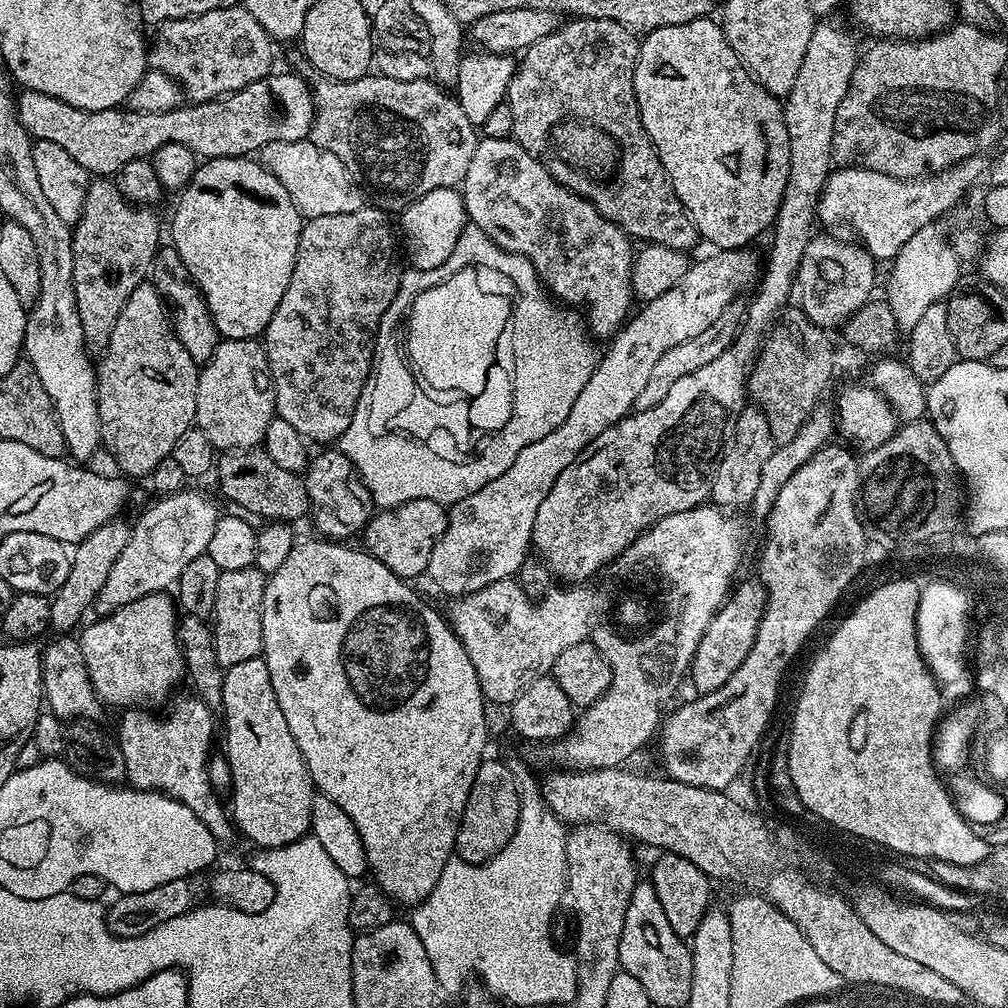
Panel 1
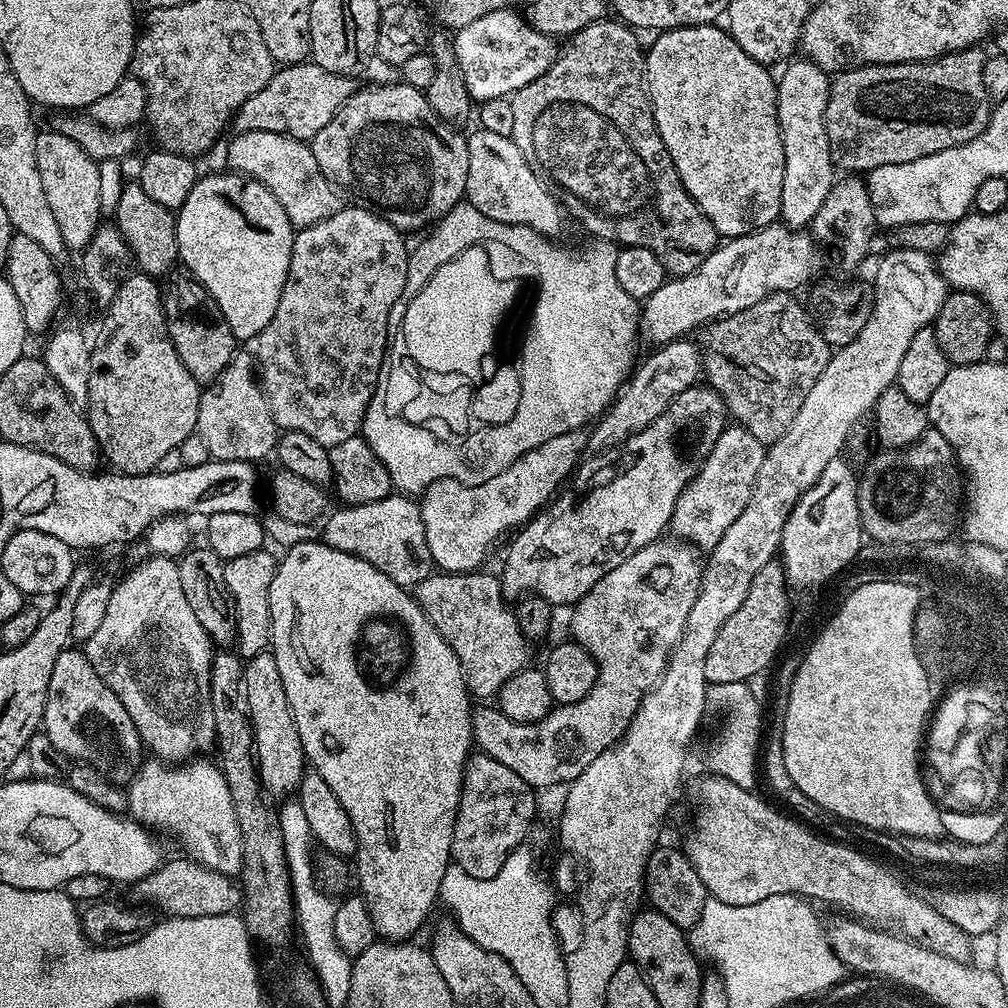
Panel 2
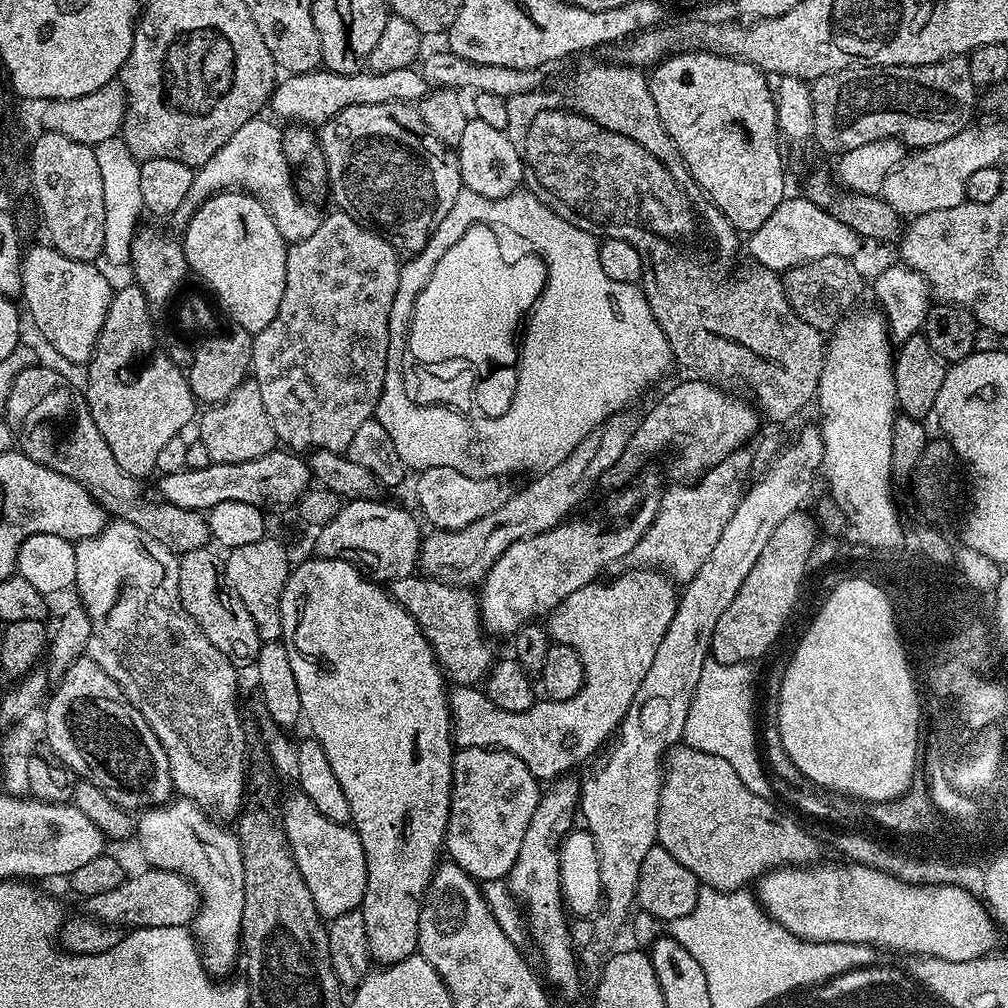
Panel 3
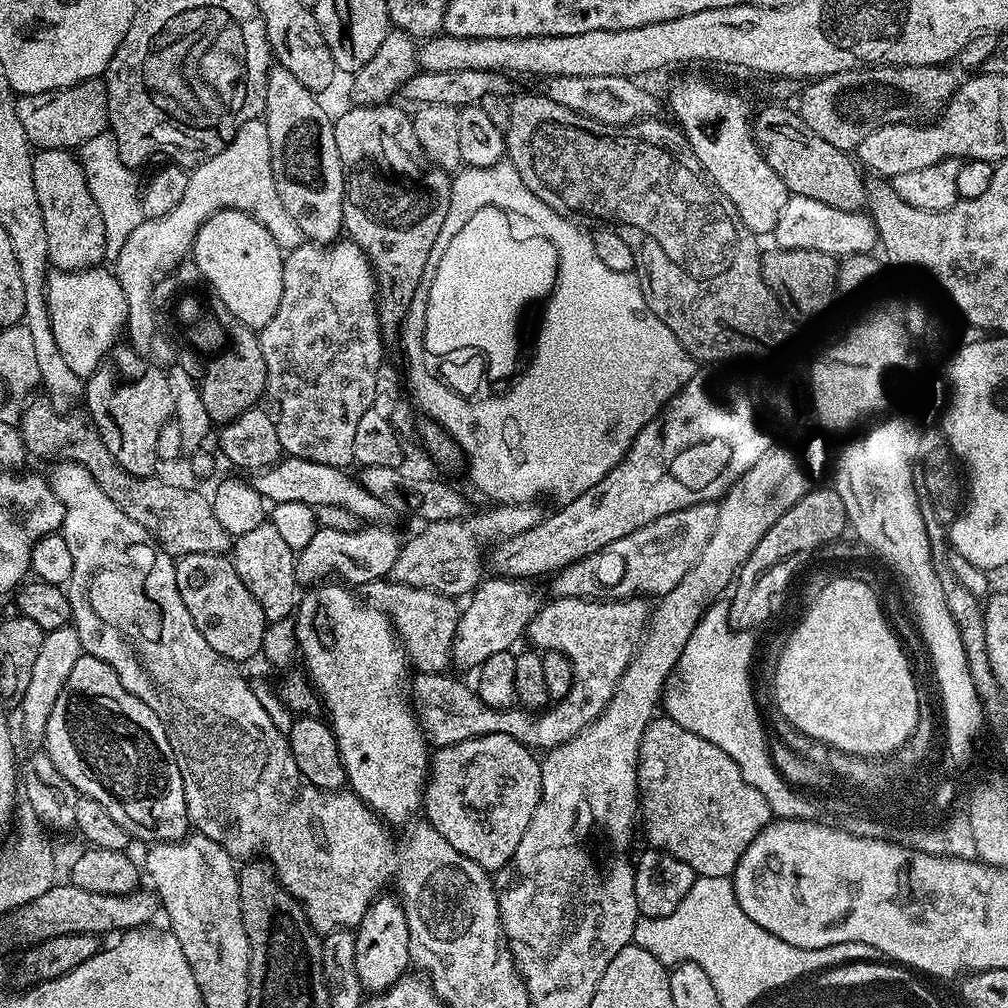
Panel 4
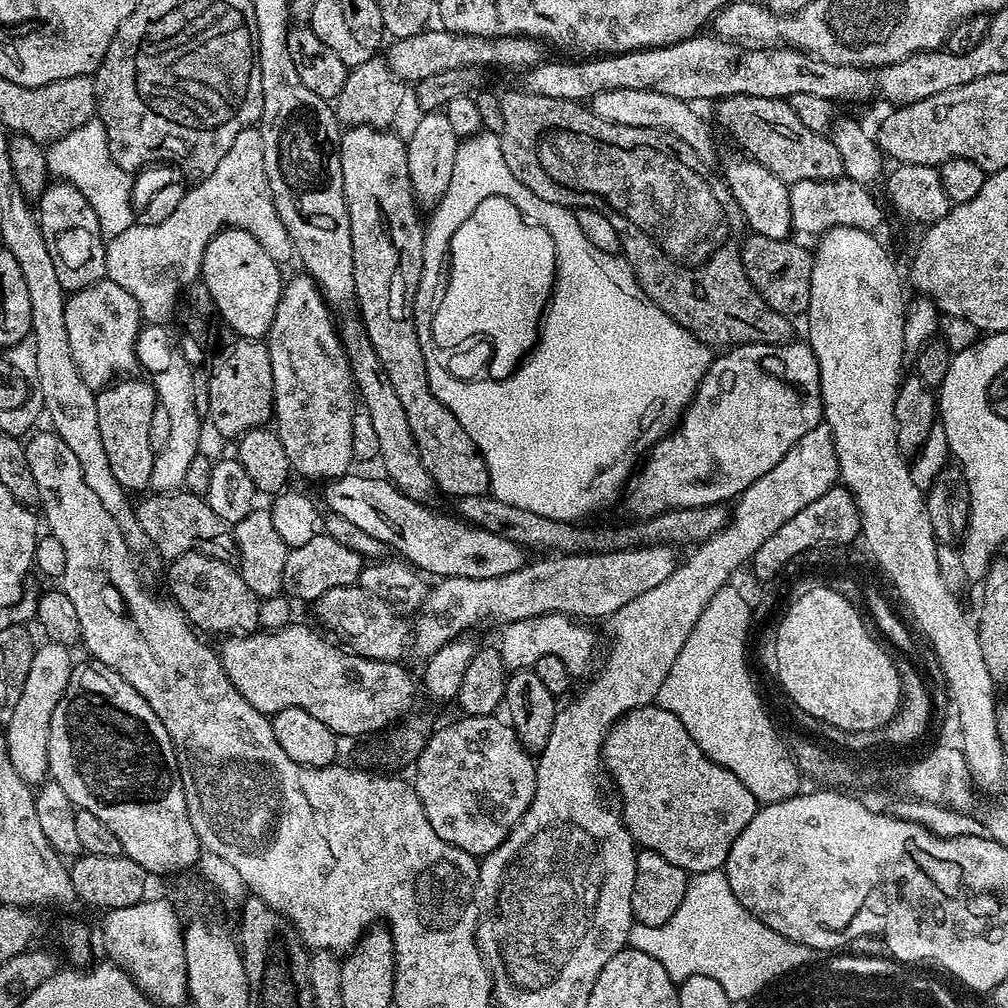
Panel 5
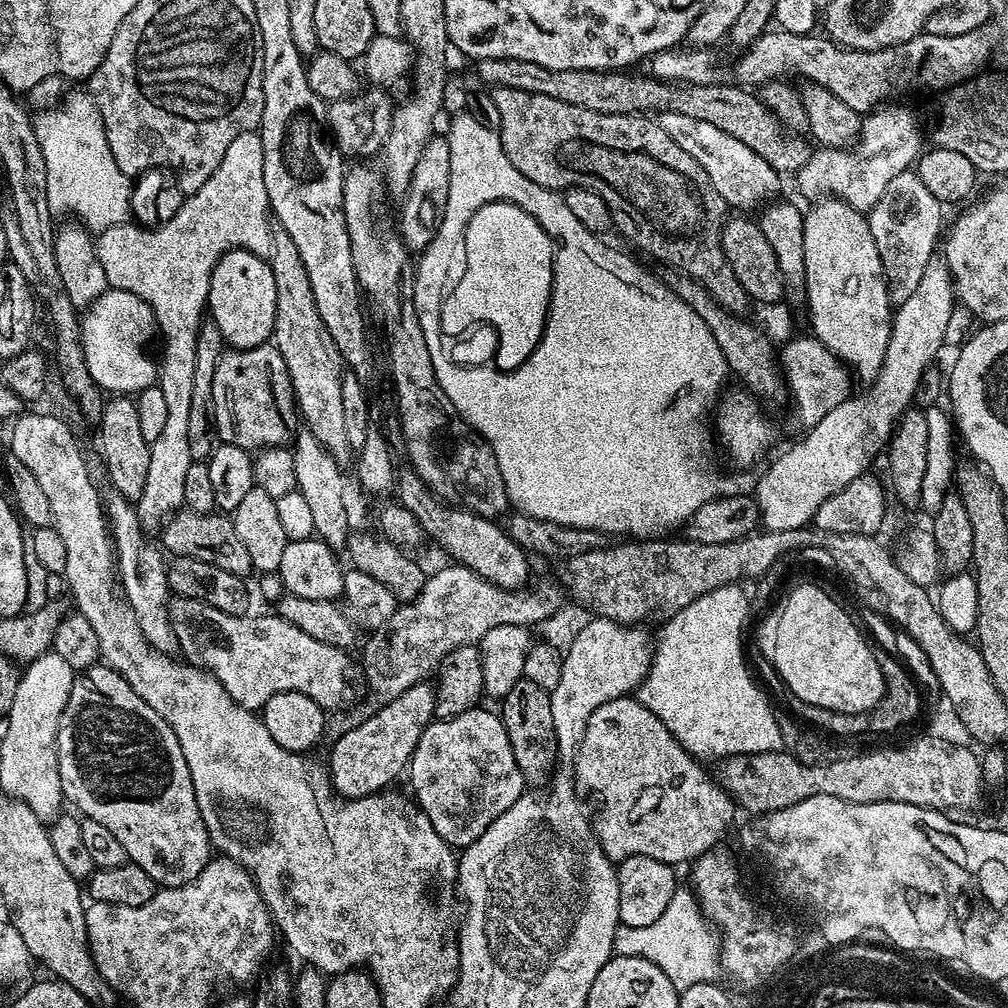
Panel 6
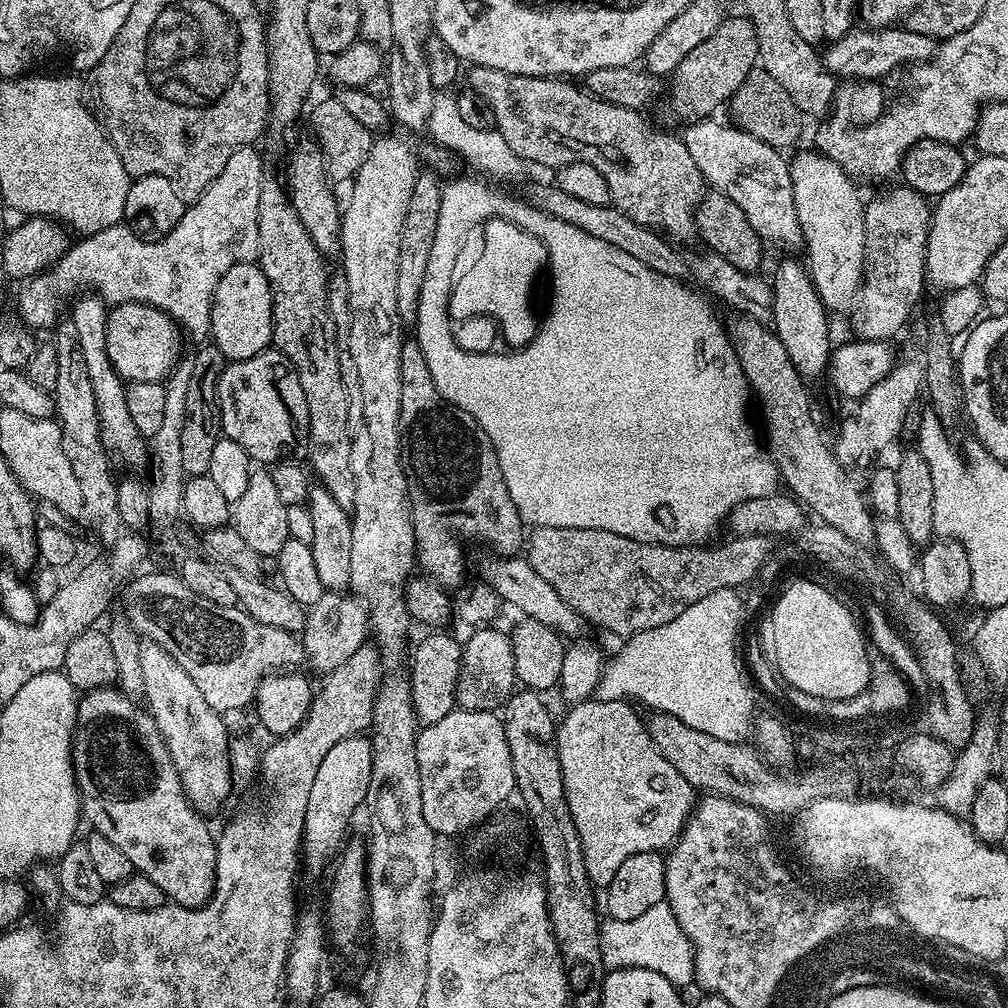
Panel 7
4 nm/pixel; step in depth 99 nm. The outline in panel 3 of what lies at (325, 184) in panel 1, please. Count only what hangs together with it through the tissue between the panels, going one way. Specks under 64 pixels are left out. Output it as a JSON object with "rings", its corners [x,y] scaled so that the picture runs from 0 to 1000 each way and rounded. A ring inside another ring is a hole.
{"rings":[[[262,118],[240,121],[240,125],[232,129],[228,141],[220,145],[220,149],[216,149],[212,157],[208,157],[193,168],[188,188],[186,189],[185,196],[181,196],[181,204],[177,204],[177,208],[169,215],[170,221],[182,224],[196,208],[196,204],[200,204],[200,200],[204,200],[209,194],[215,194],[218,190],[237,188],[248,191],[266,205],[266,210],[272,216],[280,236],[287,243],[308,236],[308,232],[315,228],[319,217],[318,211],[305,206],[298,199],[299,191],[292,182],[290,166],[287,165],[284,153],[280,149],[279,128],[277,126],[274,128],[268,120]]]}

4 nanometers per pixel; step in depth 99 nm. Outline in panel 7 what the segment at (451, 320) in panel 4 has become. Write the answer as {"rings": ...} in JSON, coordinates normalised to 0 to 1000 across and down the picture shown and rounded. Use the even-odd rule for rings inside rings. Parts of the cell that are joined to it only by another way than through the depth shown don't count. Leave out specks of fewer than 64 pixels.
{"rings":[[[501,218],[484,219],[480,223],[480,243],[474,260],[464,263],[452,275],[444,301],[445,314],[453,319],[470,315],[470,312],[487,313],[505,346],[521,345],[532,333],[534,324],[534,310],[532,313],[528,307],[528,285],[532,282],[532,273],[539,266],[541,269],[544,257],[540,242],[530,232],[522,232],[522,228]]]}

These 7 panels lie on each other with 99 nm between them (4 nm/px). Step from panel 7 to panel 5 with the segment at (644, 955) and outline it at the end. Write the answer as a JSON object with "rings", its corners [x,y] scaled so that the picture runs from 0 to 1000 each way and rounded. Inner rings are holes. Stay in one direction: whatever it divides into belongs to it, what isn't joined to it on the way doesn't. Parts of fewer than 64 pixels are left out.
{"rings":[[[717,863],[689,866],[683,874],[677,899],[669,903],[665,915],[657,915],[657,919],[628,916],[622,939],[645,946],[669,973],[688,966],[708,970],[727,994],[745,988],[747,980],[755,980],[758,972],[770,968],[770,964],[786,960],[790,952],[798,952],[798,940],[786,940],[774,929],[767,929],[764,919],[740,904],[736,895],[728,891],[728,883],[724,883]]]}

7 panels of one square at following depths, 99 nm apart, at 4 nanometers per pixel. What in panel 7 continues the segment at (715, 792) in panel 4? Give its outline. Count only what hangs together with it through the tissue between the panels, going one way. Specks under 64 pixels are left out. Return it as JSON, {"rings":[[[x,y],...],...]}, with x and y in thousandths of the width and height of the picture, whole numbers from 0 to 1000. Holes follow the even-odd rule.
{"rings":[[[584,692],[568,698],[552,719],[554,756],[558,756],[558,772],[565,808],[579,840],[579,856],[583,859],[586,876],[602,879],[609,871],[613,859],[625,847],[638,845],[658,846],[666,842],[675,831],[683,811],[688,805],[688,783],[649,740],[643,719],[630,706],[632,703],[619,694],[592,694]]]}

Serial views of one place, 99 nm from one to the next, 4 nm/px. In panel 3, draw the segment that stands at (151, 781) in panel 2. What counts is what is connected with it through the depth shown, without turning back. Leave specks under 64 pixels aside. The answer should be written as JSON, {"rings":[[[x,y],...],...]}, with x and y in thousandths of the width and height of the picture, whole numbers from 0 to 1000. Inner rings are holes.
{"rings":[[[172,792],[153,802],[142,803],[133,813],[133,833],[139,836],[143,857],[184,869],[198,888],[198,901],[188,916],[188,924],[198,941],[202,963],[211,970],[235,959],[240,944],[240,843],[233,824],[215,815],[202,803],[182,792]]]}

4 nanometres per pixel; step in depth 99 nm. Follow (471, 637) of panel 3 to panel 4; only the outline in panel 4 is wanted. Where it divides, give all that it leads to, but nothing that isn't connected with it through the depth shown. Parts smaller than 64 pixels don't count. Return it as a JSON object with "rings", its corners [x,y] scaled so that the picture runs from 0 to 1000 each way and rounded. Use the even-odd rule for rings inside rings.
{"rings":[[[388,573],[356,580],[355,587],[370,603],[385,611],[385,616],[393,626],[393,634],[410,664],[440,667],[442,661],[449,658],[448,638],[458,606],[457,600],[449,592],[435,589],[432,583],[412,583],[406,579],[396,579]]]}

